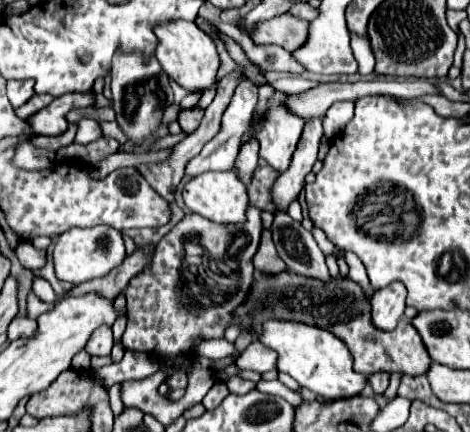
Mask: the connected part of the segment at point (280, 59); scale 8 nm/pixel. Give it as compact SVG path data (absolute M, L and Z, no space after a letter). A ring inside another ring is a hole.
M220 22L216 27L227 36L235 39L241 49L245 51L245 55L249 57L251 63L255 63L261 69L267 71L285 71L285 73L293 73L293 75L301 75L305 73L303 65L295 59L291 59L291 53L277 47L277 45L255 45L251 41L251 37L246 33L230 24Z

